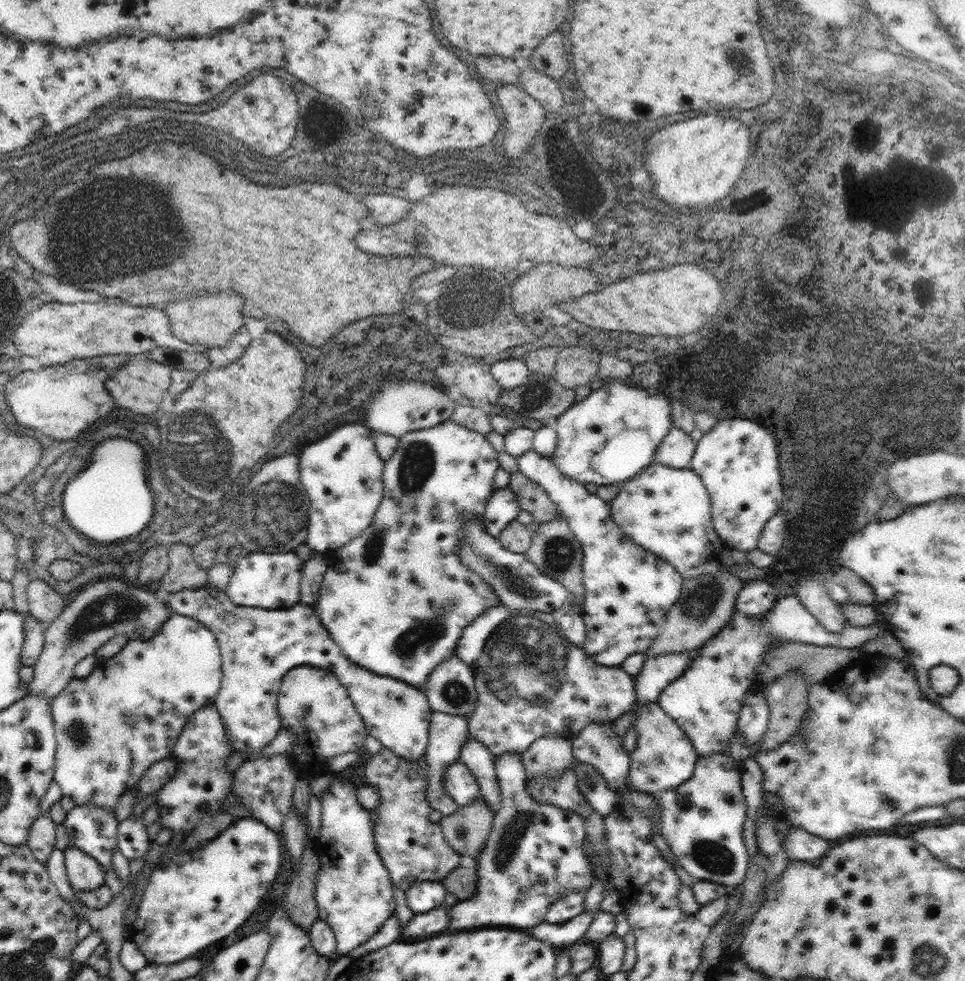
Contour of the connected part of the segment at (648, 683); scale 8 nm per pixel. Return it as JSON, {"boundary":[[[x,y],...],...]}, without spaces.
{"boundary":[[[685,652],[675,656],[657,656],[657,658],[645,658],[645,664],[635,680],[635,692],[639,698],[639,704],[657,702],[659,694],[667,688],[669,682],[673,682],[683,670],[689,666],[689,662],[695,658],[697,652]]]}

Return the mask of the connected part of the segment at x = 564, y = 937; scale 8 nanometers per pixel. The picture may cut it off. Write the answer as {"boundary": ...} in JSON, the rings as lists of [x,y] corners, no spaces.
{"boundary":[[[585,910],[581,914],[577,914],[575,918],[563,922],[563,924],[549,924],[549,922],[541,922],[533,928],[533,936],[537,940],[543,940],[547,944],[563,944],[563,946],[571,946],[579,940],[585,938],[585,932],[591,928],[591,922],[595,920],[595,914],[599,914],[599,910]]]}

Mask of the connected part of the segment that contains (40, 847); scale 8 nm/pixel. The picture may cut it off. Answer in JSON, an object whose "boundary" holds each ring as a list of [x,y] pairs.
{"boundary":[[[37,816],[29,828],[27,834],[27,846],[31,850],[31,854],[35,856],[37,862],[41,862],[43,866],[47,866],[51,852],[55,850],[55,828],[57,824],[51,822],[51,816]]]}

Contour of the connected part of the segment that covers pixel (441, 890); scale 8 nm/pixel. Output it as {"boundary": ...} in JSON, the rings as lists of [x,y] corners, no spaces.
{"boundary":[[[417,880],[417,882],[411,882],[409,888],[405,890],[405,900],[409,910],[413,914],[419,914],[419,912],[429,912],[433,908],[441,908],[445,894],[447,894],[447,888],[443,886],[443,882]]]}

